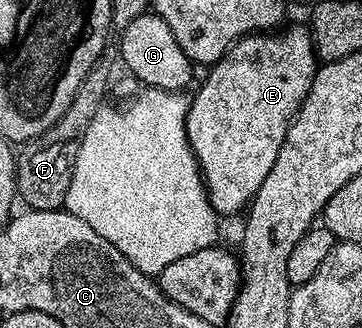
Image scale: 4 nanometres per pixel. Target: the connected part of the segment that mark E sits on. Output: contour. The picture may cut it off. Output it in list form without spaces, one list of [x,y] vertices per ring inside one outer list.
[[[305,26],[281,31],[255,33],[239,39],[224,58],[207,70],[210,72],[207,73],[202,88],[190,99],[186,136],[194,156],[198,158],[198,168],[202,170],[210,204],[222,217],[249,208],[254,194],[260,185],[264,185],[264,177],[272,173],[272,165],[276,165],[276,153],[280,153],[280,145],[284,145],[290,123],[296,117],[320,66],[311,32]]]

